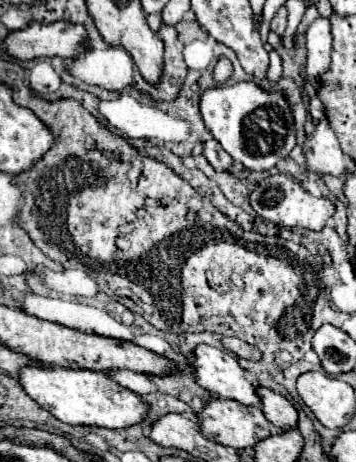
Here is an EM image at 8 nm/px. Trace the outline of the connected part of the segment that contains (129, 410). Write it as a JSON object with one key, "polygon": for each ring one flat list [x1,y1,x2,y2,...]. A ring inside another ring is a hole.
{"polygon":[[24,368,20,372,20,384,44,410,54,414,66,424,86,424,102,428,128,428,140,424,148,414,150,406,132,390,120,386,114,378,102,372,90,370,66,370,54,368]]}

